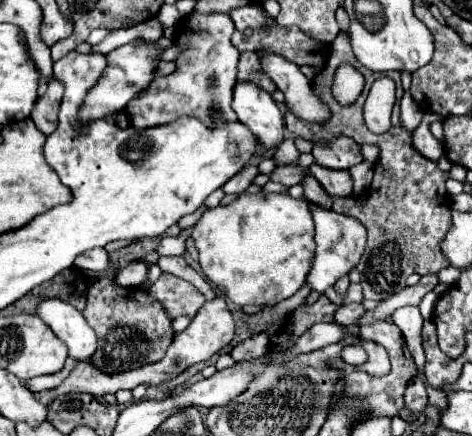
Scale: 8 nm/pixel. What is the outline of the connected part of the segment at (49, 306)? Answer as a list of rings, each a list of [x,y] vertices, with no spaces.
[[[44,299],[36,311],[44,323],[68,345],[68,355],[76,361],[86,361],[96,351],[96,333],[88,327],[82,313],[60,299]]]

